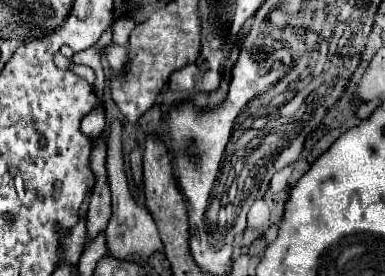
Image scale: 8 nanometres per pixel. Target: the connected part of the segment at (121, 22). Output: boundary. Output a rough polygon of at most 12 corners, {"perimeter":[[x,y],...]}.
{"perimeter":[[129,16],[117,18],[113,24],[113,44],[125,46],[135,28]]}

